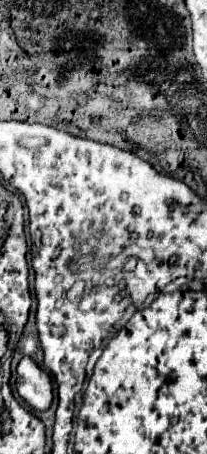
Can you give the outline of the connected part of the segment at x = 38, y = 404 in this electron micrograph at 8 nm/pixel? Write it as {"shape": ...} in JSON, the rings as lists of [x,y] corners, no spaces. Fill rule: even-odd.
{"shape":[[[24,356],[18,364],[16,370],[16,390],[20,394],[20,398],[36,412],[44,412],[48,410],[50,402],[52,402],[52,382],[50,376],[38,368],[38,364]]]}

